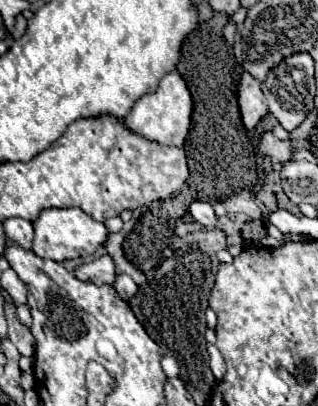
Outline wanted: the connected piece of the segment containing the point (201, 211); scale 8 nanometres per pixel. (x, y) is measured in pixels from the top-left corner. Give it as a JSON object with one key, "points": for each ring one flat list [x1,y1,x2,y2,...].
{"points":[[193,201,193,203,189,205,189,213,191,213,191,217,193,217,197,223,201,223,201,225,205,225,205,227,213,227,213,225,215,225,213,207,211,207,209,203,205,203,205,201]]}

